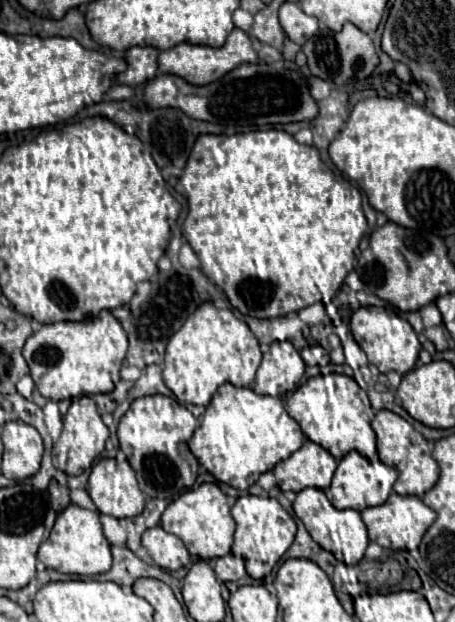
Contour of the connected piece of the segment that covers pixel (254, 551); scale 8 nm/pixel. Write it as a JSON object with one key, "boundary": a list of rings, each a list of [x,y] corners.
{"boundary":[[[251,494],[239,496],[235,506],[231,508],[231,514],[237,522],[235,544],[233,544],[231,552],[245,560],[245,568],[251,578],[261,580],[273,570],[273,566],[279,562],[279,558],[291,546],[295,532],[297,532],[295,520],[283,510],[283,506],[275,498],[251,496]]]}

